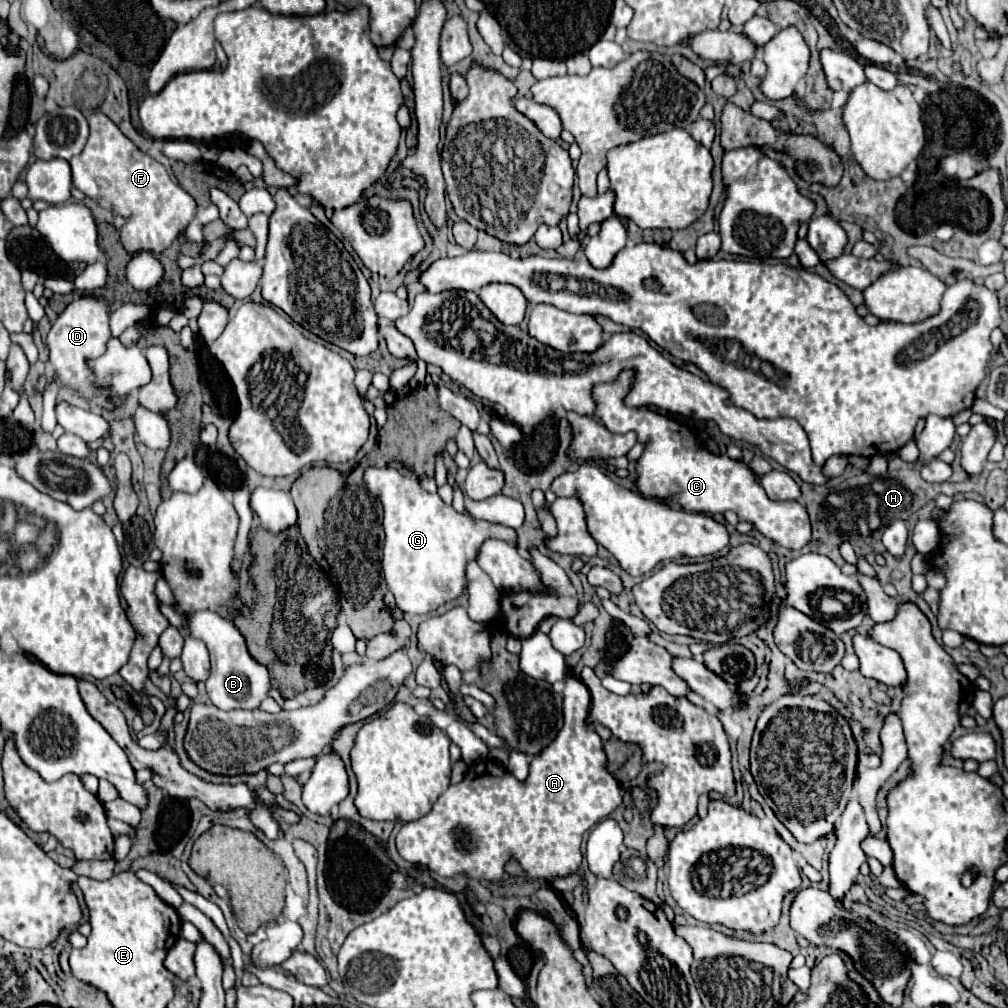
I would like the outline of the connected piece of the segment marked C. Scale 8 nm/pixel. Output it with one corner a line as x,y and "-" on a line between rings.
623,371
615,383
597,385
593,389
593,397
597,401
597,415
603,419
603,425
609,431
635,431
637,439
647,443
637,463
637,485
645,497
669,497
683,509
697,513
723,513
733,509
741,521
753,523
759,533
787,549
801,549
811,541
809,515
799,501
771,501
745,463
737,463
727,455
713,455
705,449
703,441
691,427
679,425
677,421
653,411
627,409
623,405
623,395
627,393
629,385
631,371

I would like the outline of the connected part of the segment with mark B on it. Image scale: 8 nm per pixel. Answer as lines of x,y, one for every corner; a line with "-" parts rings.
197,611
189,619
189,631
193,637
201,639
211,657
211,675
207,679
207,695
211,703
223,711
229,709
259,709
261,703
269,697
271,679
265,665
255,661
245,645
241,631
221,615
213,611

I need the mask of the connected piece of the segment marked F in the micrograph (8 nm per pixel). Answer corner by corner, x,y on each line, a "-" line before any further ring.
93,113
87,121
89,139
81,155
69,161
73,185
87,197
97,199
101,207
129,217
121,227
121,245
129,255
141,251
159,255
175,241
195,215
197,205
193,197
169,179
161,163
139,151
107,115

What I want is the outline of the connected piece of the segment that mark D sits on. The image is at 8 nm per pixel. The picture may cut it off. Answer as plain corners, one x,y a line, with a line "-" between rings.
79,295
63,309
45,339
49,347
49,365
55,369
61,385
71,385
81,397
93,397
101,393
101,389
93,387
93,373
87,365
87,359
95,359
105,353
105,343
111,337
109,317
109,305
103,297

